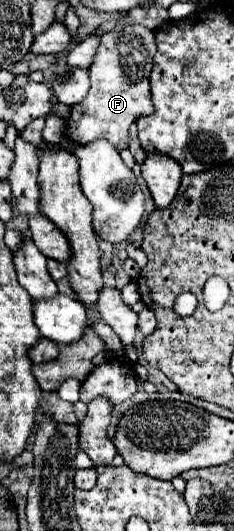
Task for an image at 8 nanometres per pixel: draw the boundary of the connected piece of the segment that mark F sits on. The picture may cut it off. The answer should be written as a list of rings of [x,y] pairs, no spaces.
[[[117,23],[115,29],[101,35],[95,61],[91,63],[91,89],[83,103],[71,109],[65,133],[81,145],[95,139],[107,139],[117,151],[129,147],[129,125],[143,115],[153,113],[149,97],[149,73],[155,55],[155,31],[143,25]]]

